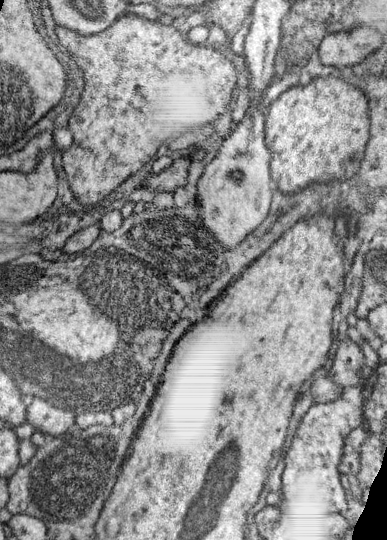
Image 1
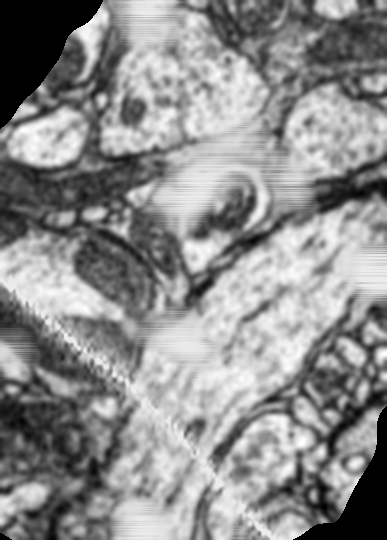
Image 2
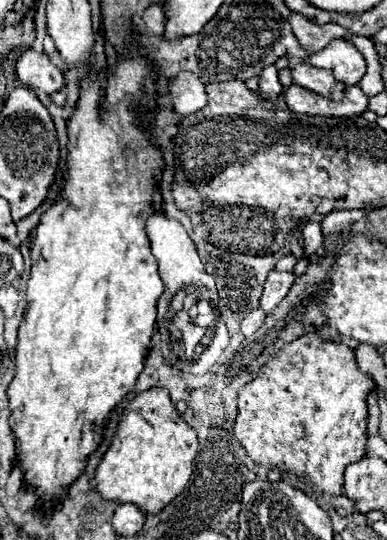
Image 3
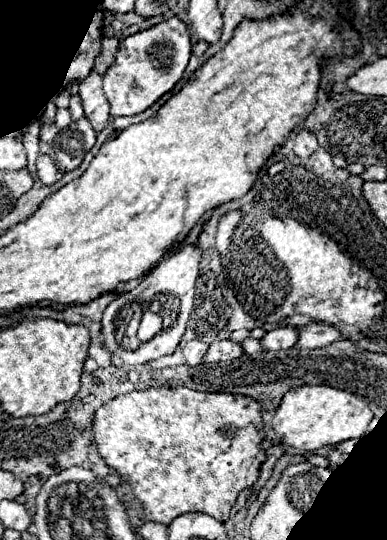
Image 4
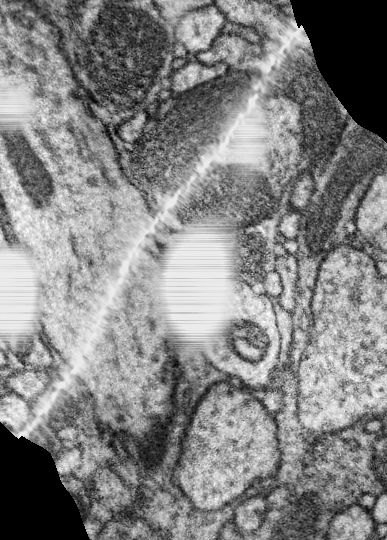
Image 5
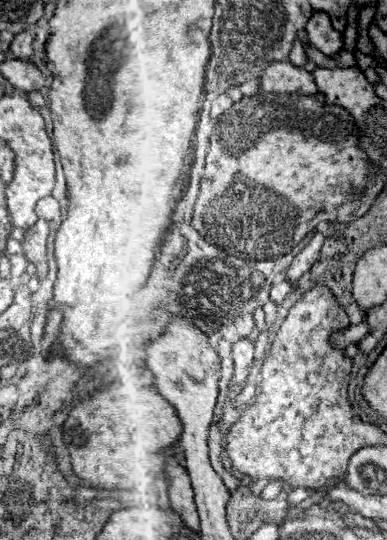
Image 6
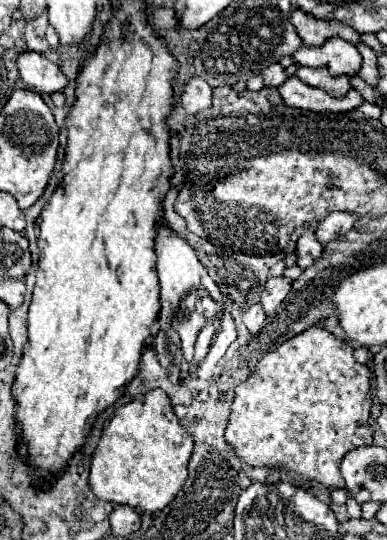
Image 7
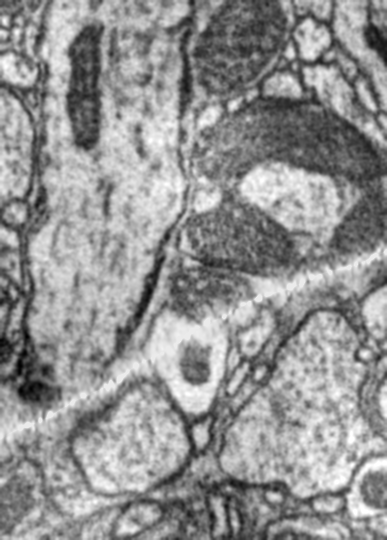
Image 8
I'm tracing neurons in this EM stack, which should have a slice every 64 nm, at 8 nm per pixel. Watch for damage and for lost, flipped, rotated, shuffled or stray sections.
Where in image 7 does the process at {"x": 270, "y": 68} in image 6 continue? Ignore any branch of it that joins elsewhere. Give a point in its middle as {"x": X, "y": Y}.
{"x": 295, "y": 92}

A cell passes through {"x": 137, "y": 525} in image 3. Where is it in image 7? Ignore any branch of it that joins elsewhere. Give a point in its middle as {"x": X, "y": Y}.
{"x": 125, "y": 521}

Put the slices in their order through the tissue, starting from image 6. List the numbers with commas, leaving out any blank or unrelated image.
6, 1, 8, 5, 2, 4, 7, 3

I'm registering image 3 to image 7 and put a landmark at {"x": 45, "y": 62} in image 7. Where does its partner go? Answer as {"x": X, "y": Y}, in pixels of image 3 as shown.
{"x": 40, "y": 58}

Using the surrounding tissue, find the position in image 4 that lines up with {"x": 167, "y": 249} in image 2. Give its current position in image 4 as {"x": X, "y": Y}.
{"x": 199, "y": 293}

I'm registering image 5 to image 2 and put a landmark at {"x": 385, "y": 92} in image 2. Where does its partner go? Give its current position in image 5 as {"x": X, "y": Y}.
{"x": 234, "y": 519}

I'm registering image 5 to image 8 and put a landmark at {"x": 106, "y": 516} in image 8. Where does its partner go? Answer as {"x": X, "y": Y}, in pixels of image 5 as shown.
{"x": 222, "y": 528}

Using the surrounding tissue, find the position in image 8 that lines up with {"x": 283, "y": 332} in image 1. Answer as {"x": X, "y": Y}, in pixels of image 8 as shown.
{"x": 78, "y": 255}

